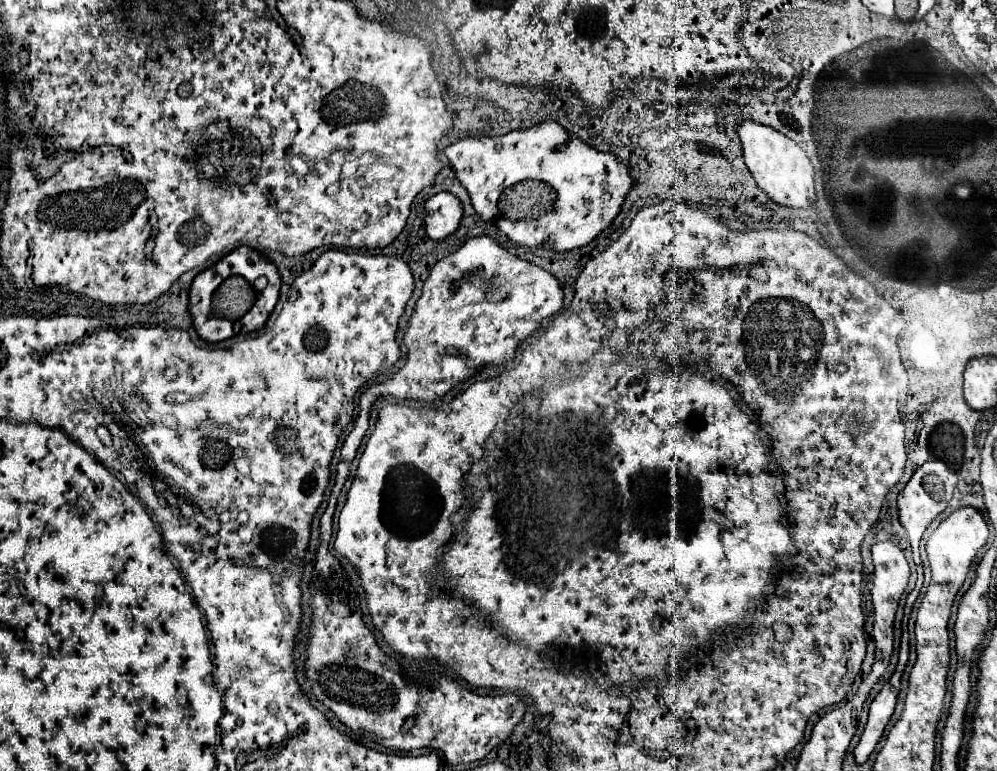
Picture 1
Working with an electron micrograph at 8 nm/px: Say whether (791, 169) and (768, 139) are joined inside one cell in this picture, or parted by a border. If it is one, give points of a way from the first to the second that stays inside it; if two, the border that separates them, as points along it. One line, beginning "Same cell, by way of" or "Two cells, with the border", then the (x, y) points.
Same cell, by way of (778, 152)

